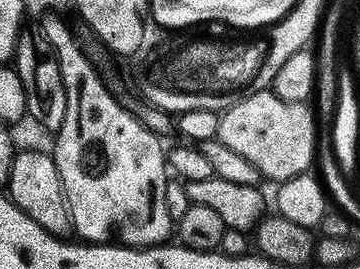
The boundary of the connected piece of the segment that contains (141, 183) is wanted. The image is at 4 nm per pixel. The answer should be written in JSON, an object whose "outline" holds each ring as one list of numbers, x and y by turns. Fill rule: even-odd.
{"outline":[[47,19,43,22,45,23,43,27,41,27,41,34,45,42,49,43,50,50,53,51,54,61,58,65,58,72,62,80,62,88,65,91,65,95,70,97,70,99,74,99,68,111,67,123,61,132,61,139,63,139,63,142,59,145,59,153,57,152,59,178,61,179,61,187,63,188,63,198,67,204,67,224,70,232,75,232,72,234,80,241,93,241,96,243,119,242,124,245,146,245,154,242,156,238,158,238,155,236,165,228,163,208,161,207,161,191,165,184,165,178,163,178,163,169,159,166,159,149,155,146,155,142,157,142,156,138,144,128,140,118,136,116,132,110,128,109,123,102,117,100,115,96,108,93,107,88,103,86,103,80,97,75,97,71,93,71,93,67,87,62,86,55,84,55,82,49,76,45,75,40,69,35,65,35,65,31,61,31,61,27,57,27,55,21]]}

